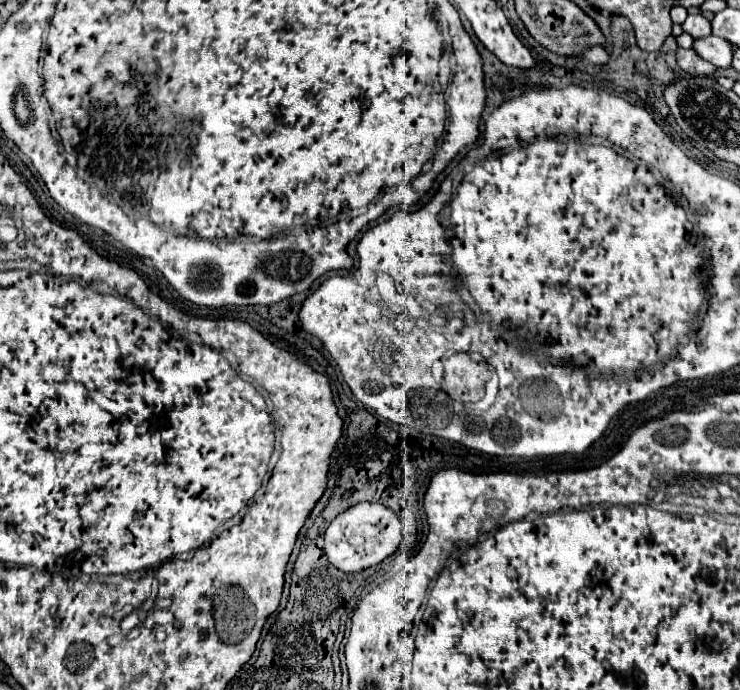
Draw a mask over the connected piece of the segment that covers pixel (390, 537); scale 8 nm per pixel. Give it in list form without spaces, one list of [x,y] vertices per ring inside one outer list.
[[[357,503],[339,513],[325,531],[325,553],[331,565],[345,573],[355,573],[381,563],[393,555],[401,543],[401,521],[381,503]]]

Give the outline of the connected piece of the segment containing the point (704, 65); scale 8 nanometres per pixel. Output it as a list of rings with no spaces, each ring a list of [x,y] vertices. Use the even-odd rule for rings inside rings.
[[[679,47],[677,49],[677,63],[689,75],[711,75],[715,71],[715,67],[709,61],[701,59],[695,53],[695,49],[683,49],[683,47]]]

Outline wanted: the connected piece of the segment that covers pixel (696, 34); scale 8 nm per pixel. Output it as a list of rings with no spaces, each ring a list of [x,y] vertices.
[[[687,15],[685,23],[681,25],[685,33],[689,33],[693,39],[711,35],[711,23],[703,15]]]

